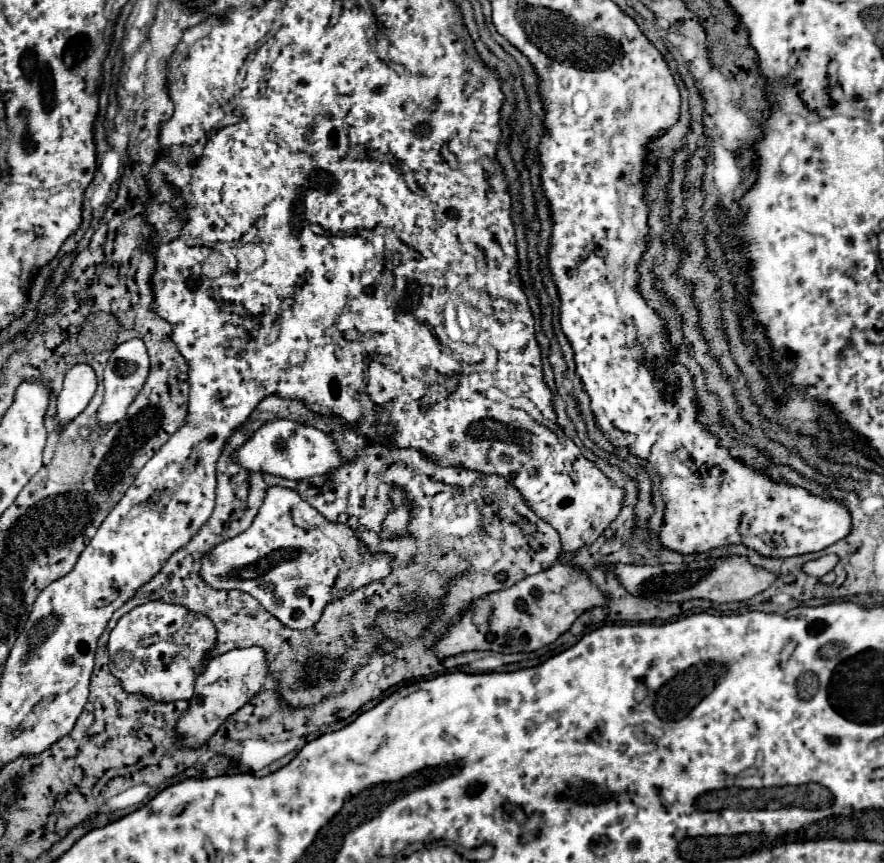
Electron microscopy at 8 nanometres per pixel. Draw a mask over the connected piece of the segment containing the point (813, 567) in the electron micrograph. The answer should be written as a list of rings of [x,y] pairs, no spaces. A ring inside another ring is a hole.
[[[828,553],[828,555],[822,555],[822,557],[818,557],[818,559],[806,561],[806,563],[802,565],[802,569],[804,569],[804,573],[808,573],[808,575],[812,575],[812,577],[822,577],[822,575],[826,575],[828,571],[834,569],[836,561],[838,561],[838,555]]]

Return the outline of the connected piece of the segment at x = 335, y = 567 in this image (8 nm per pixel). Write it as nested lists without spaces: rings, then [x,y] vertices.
[[[272,487],[266,493],[264,505],[260,507],[254,523],[242,535],[216,545],[200,561],[200,575],[212,589],[240,589],[256,597],[266,611],[270,611],[284,625],[294,629],[312,627],[320,619],[324,605],[336,597],[374,581],[386,577],[390,571],[390,561],[384,555],[370,555],[362,549],[360,541],[348,525],[332,523],[324,519],[314,507],[300,499],[292,489]]]

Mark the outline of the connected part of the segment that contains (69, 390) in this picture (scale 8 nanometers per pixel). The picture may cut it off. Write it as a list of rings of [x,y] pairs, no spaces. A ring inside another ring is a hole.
[[[78,363],[74,365],[66,377],[64,377],[64,387],[58,393],[58,421],[68,423],[76,415],[80,415],[90,399],[94,397],[98,387],[96,373],[88,363]]]

